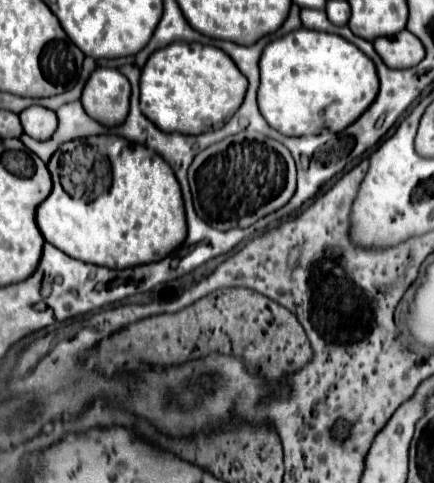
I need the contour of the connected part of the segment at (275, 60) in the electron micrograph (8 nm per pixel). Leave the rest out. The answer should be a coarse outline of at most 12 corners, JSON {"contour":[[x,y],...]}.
{"contour":[[300,28],[260,58],[258,106],[284,136],[342,132],[374,62]]}

